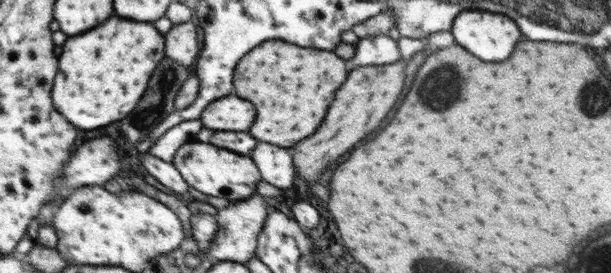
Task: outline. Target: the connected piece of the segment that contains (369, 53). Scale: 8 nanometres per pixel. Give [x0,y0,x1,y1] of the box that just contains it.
[353,35,401,67]

